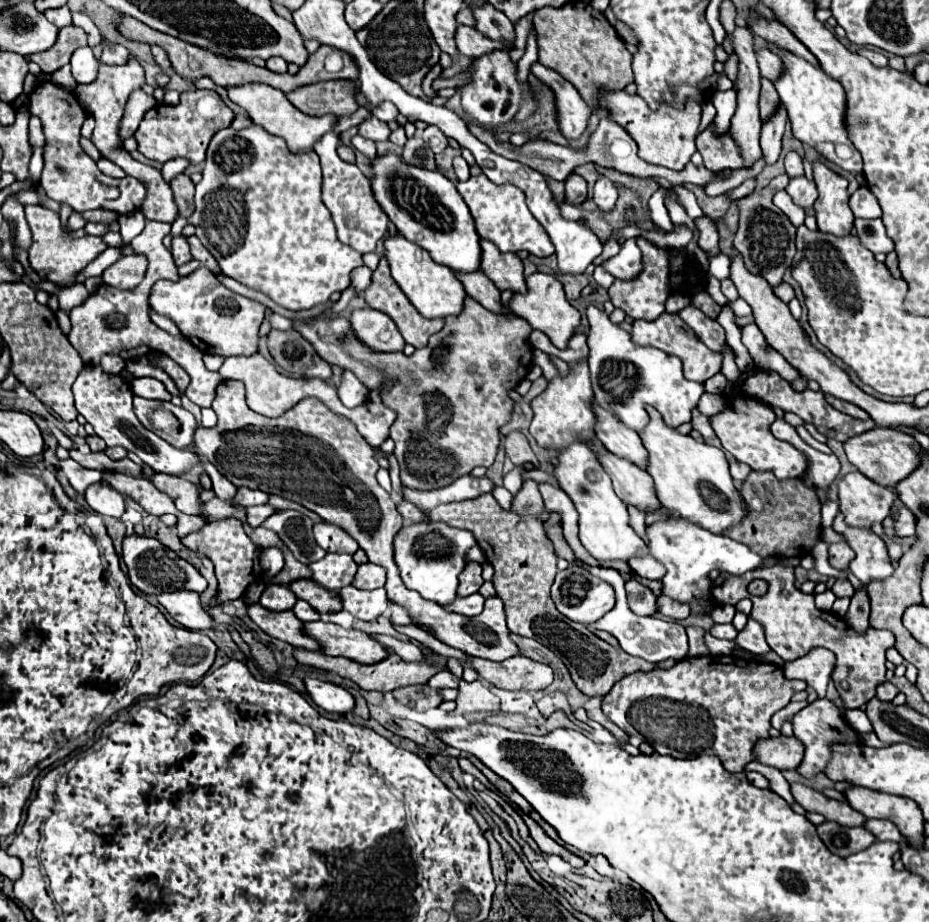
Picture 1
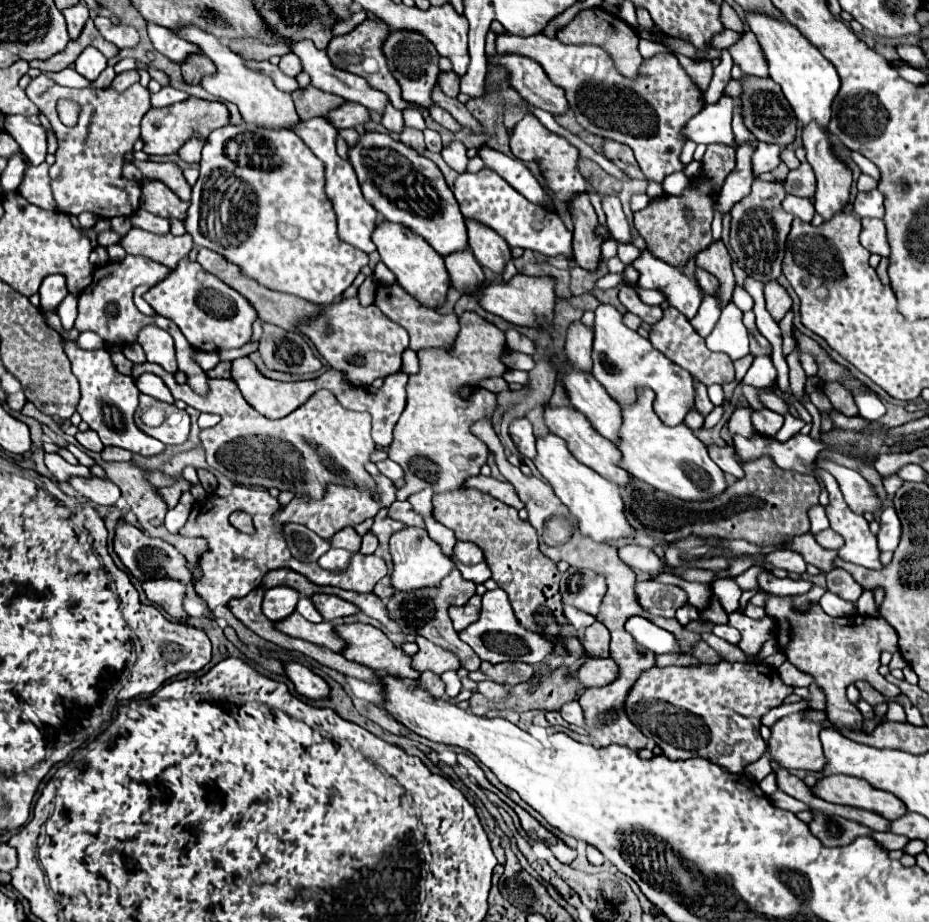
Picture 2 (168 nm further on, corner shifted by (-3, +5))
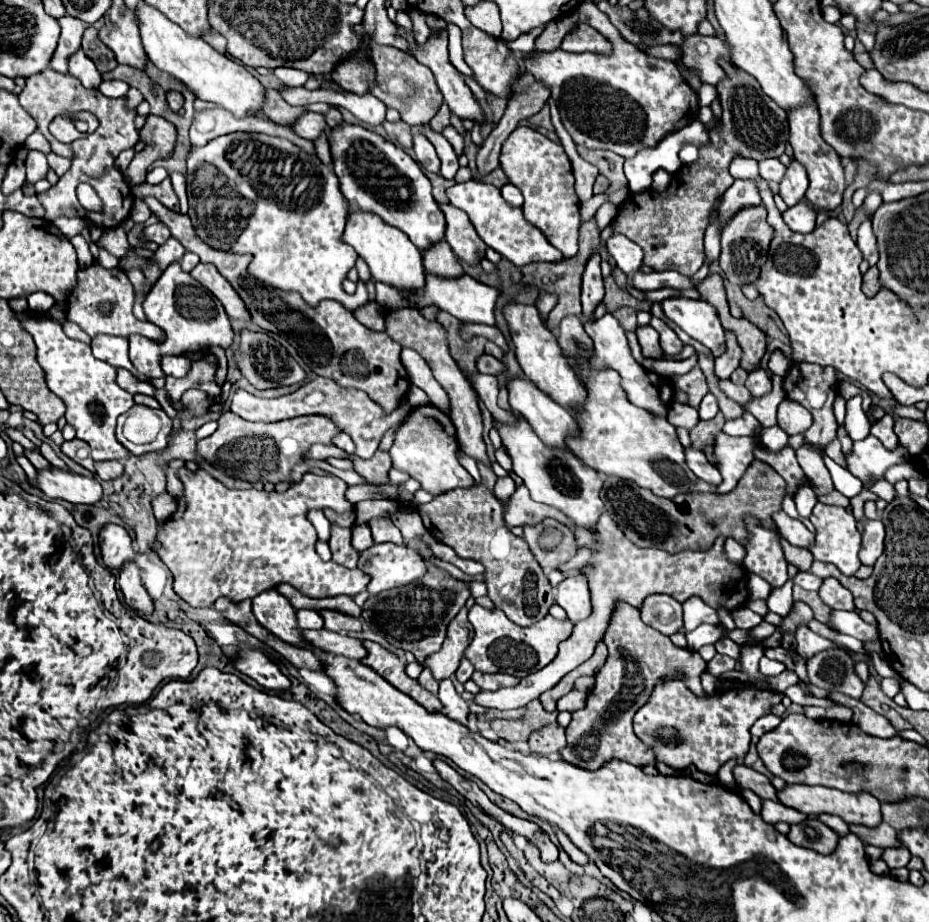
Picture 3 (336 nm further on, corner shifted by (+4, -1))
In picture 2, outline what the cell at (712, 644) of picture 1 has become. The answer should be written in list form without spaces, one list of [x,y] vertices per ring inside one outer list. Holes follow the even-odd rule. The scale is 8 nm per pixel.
[[[737,614],[737,616],[743,616],[743,618],[737,618],[737,621],[728,621],[728,625],[741,630],[739,648],[745,650],[747,654],[757,654],[757,650],[761,648],[765,640],[773,638],[773,634],[775,634],[773,620],[769,620],[767,616],[761,620],[745,618],[745,614]]]

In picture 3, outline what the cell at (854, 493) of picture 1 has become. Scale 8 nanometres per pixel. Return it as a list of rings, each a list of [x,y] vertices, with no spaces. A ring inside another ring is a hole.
[[[802,444],[798,450],[796,450],[796,458],[798,458],[798,464],[800,468],[804,470],[812,490],[820,496],[820,494],[828,494],[834,490],[834,484],[832,484],[832,478],[830,478],[830,472],[822,460],[822,446],[814,446],[814,444]]]

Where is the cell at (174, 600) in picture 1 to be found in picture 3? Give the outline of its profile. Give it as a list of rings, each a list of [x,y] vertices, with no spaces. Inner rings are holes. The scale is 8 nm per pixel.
[[[126,562],[120,568],[116,582],[118,582],[118,588],[124,594],[124,602],[132,610],[138,610],[138,612],[152,612],[154,610],[154,604],[152,604],[146,588],[140,582],[140,570],[134,562]]]

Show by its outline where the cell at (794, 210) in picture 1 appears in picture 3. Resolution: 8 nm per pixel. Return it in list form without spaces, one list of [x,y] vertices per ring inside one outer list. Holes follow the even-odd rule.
[[[798,202],[796,206],[788,208],[782,216],[786,226],[800,234],[812,232],[816,228],[816,208],[810,206],[808,202]]]

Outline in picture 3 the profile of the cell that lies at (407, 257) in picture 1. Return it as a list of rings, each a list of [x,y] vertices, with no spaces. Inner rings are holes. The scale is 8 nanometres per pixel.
[[[352,210],[342,240],[350,244],[358,252],[358,256],[368,264],[372,278],[376,282],[390,284],[398,290],[420,290],[424,286],[424,266],[420,250],[410,242],[410,238],[404,232],[388,226],[376,214],[364,210]]]

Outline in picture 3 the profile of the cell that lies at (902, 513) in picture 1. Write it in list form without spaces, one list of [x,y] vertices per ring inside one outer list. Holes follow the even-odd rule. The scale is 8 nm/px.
[[[866,520],[862,532],[862,546],[860,546],[860,562],[866,566],[874,566],[878,556],[884,550],[884,524],[880,520]]]

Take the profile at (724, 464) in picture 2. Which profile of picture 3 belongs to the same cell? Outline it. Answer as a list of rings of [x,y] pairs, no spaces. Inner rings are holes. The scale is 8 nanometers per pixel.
[[[688,448],[688,450],[686,450],[686,464],[688,464],[688,468],[690,468],[700,480],[710,482],[710,484],[714,484],[714,486],[718,486],[718,484],[722,482],[720,472],[718,472],[714,466],[708,464],[706,456],[702,454],[702,450]]]

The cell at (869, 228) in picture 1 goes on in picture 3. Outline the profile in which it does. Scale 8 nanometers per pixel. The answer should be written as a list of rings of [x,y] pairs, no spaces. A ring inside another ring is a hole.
[[[864,220],[858,228],[858,248],[864,256],[864,260],[870,264],[870,266],[876,266],[878,262],[878,246],[876,246],[876,236],[872,232],[872,222],[870,220]]]

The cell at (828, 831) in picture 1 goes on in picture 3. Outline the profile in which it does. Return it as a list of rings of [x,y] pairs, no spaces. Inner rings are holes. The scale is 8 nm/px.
[[[812,818],[792,824],[788,832],[788,840],[796,846],[810,848],[818,854],[830,854],[838,846],[838,834],[820,820],[812,820]]]

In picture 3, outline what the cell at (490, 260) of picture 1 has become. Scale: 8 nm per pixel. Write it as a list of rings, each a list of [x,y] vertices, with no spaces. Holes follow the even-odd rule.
[[[440,204],[440,210],[444,212],[446,218],[444,240],[450,244],[452,252],[468,264],[478,264],[480,256],[484,256],[486,244],[478,238],[472,222],[466,218],[462,210],[450,204]]]

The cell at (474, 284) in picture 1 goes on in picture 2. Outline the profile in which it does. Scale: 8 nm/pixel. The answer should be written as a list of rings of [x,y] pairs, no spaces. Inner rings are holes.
[[[463,250],[463,252],[453,252],[445,256],[445,266],[451,278],[451,286],[459,290],[461,294],[469,290],[477,290],[485,282],[483,268],[477,264],[473,252]]]

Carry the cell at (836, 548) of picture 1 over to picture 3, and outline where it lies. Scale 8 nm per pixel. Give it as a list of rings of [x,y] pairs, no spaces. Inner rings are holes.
[[[784,512],[774,514],[774,526],[780,532],[780,536],[784,540],[788,540],[792,546],[806,548],[814,542],[814,534],[800,520],[794,520],[794,518],[786,516]]]

